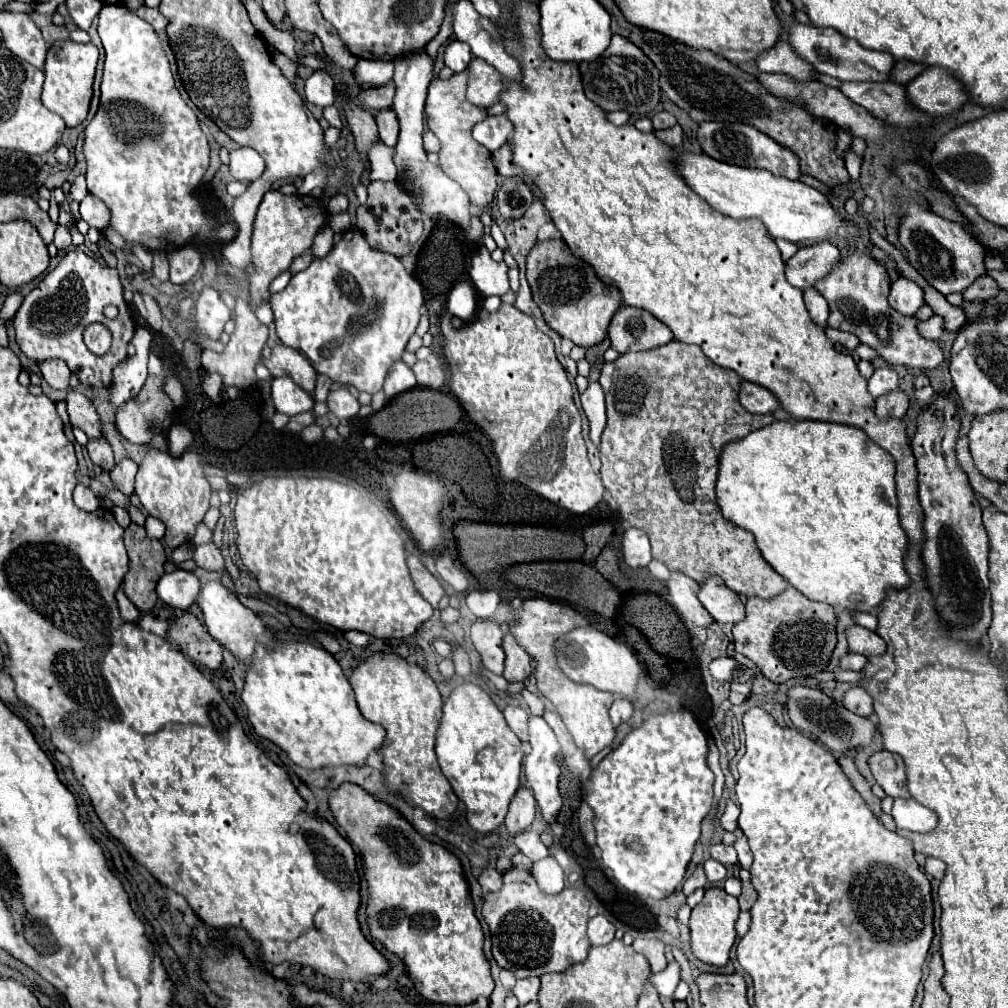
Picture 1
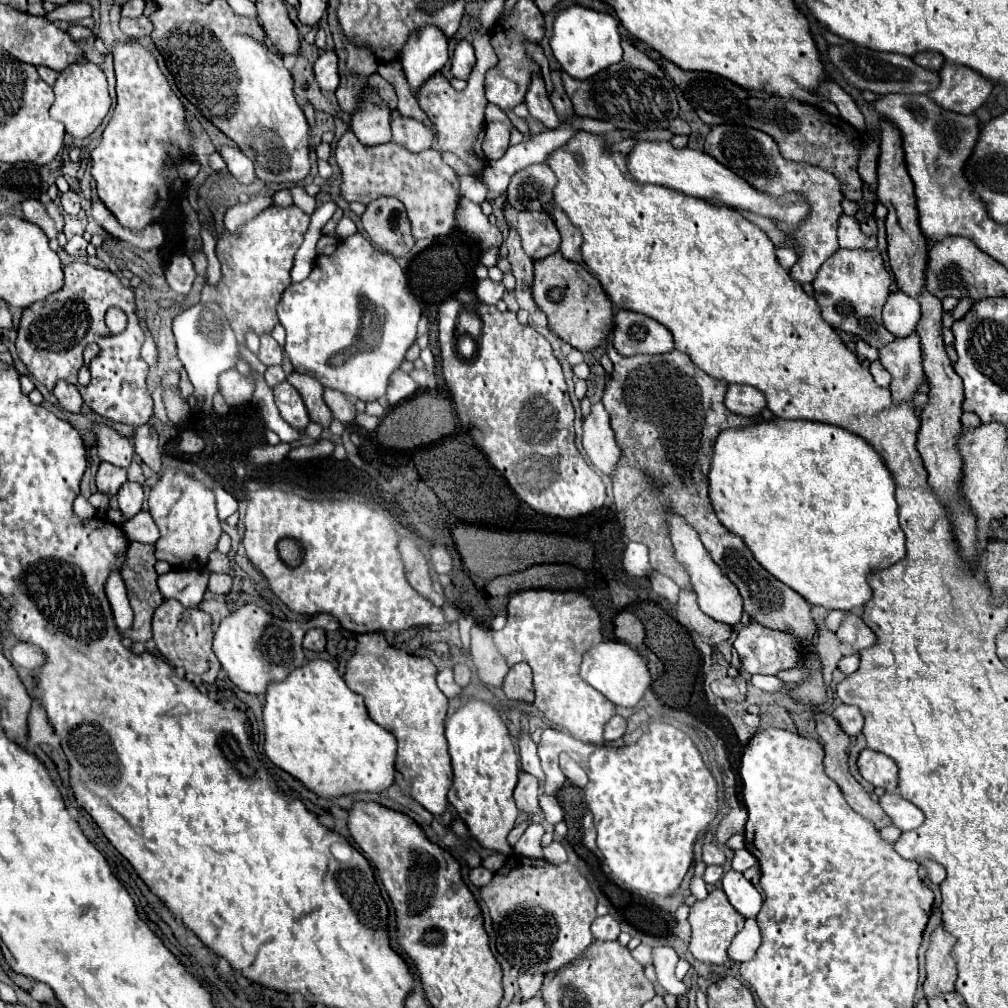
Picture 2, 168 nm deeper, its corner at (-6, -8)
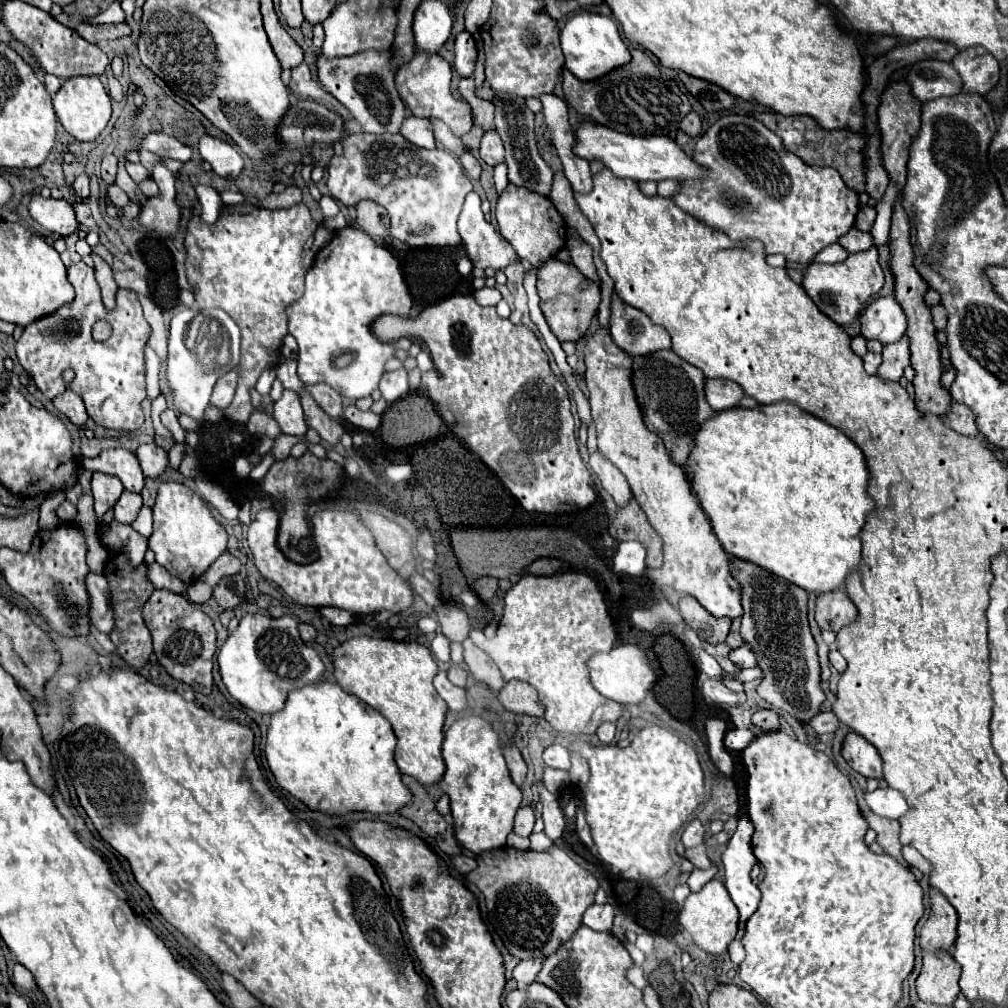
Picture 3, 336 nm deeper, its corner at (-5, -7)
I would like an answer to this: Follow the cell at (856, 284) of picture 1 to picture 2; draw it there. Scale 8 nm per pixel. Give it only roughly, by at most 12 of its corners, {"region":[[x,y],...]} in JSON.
{"region":[[836,250],[814,298],[836,330],[892,342],[880,312],[890,274],[878,250]]}

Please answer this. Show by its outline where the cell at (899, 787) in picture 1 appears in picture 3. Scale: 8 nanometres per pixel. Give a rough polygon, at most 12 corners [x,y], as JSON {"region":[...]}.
{"region":[[857,733],[841,755],[867,779],[881,779],[881,755]]}

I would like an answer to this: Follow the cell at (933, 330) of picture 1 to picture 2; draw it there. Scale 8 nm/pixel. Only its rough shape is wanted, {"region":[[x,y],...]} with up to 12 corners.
{"region":[[920,338],[880,348],[892,374],[892,400],[912,400],[924,380]]}

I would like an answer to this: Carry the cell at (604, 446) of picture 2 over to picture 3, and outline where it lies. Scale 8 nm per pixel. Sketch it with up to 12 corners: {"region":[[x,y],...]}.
{"region":[[599,451],[591,453],[589,467],[601,485],[625,505],[631,499],[625,475]]}

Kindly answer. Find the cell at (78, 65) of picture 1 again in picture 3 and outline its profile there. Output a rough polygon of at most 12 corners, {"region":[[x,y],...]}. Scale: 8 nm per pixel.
{"region":[[99,77],[63,81],[53,109],[77,141],[93,141],[111,117]]}

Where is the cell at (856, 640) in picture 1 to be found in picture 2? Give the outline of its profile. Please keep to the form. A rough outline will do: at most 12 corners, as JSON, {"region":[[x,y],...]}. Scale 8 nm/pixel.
{"region":[[856,612],[836,630],[856,652],[874,644],[874,632]]}

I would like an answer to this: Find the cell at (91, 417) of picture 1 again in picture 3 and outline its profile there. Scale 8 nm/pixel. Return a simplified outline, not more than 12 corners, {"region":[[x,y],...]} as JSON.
{"region":[[111,447],[83,461],[85,469],[111,473],[139,493],[145,475],[135,453]]}

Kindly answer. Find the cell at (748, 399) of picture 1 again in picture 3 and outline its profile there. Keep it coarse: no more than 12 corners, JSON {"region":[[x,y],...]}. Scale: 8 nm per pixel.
{"region":[[707,379],[707,401],[715,411],[733,409],[745,397],[727,379]]}

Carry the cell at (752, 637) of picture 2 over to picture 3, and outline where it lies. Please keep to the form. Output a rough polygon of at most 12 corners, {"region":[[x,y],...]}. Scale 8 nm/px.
{"region":[[747,643],[729,653],[737,667],[757,667],[755,653]]}

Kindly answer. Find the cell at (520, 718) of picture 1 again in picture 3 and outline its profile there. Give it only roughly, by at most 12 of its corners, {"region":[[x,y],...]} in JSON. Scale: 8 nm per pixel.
{"region":[[537,783],[543,803],[545,833],[555,841],[563,835],[565,819],[553,793]]}

